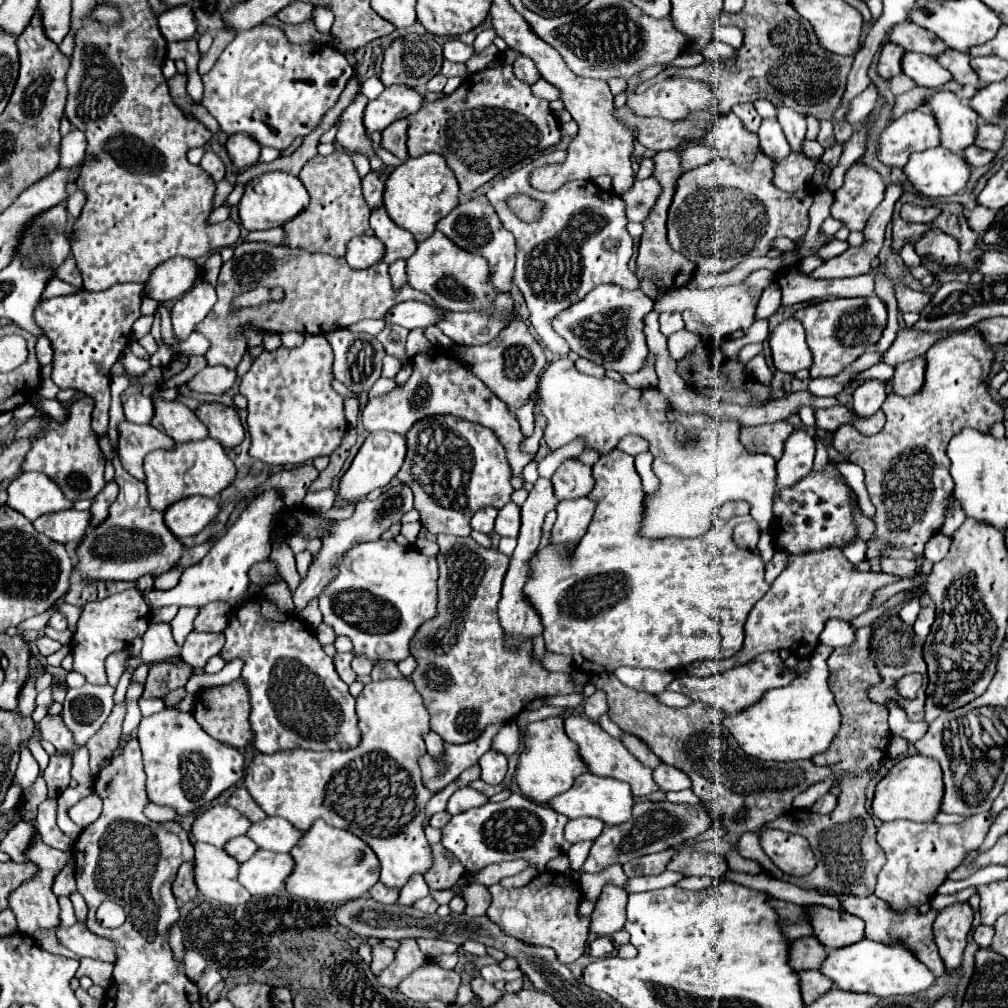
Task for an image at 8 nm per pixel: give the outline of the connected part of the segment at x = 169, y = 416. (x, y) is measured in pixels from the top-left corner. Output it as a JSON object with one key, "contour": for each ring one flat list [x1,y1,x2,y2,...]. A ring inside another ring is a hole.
{"contour":[[153,397,153,405,155,405,155,415,151,419,151,425,169,435,175,443,197,441,207,437,207,427,183,403]]}

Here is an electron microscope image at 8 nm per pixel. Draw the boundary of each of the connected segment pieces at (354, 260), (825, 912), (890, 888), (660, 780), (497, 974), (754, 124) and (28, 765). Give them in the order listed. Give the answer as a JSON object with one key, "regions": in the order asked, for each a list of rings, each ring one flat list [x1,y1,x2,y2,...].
{"regions":[[[369,235,369,237,355,237,351,239,351,243,347,245,347,263,349,267,355,267,355,269,367,269,371,265,375,265,377,261,381,261,385,253,385,247,383,243]],[[805,905,805,915,813,927,813,937,827,949,839,949,863,939,865,923,845,911,835,911,825,905]],[[989,813,967,817,963,823,937,825,937,823,915,823,915,821,891,821,883,823,877,831,877,843,887,855,887,863,877,875,875,895,895,909,907,905,923,905,931,901,937,887,947,879,947,873,957,867,967,855,969,847,977,849,991,827,993,819]],[[661,763,655,771,653,771,653,779,655,783,663,789,663,791,681,791,691,787,691,779,685,773,679,773,675,767,667,767,665,763]],[[497,963,493,965,485,965,479,969,479,975,489,981,489,983,495,983,495,981,513,981,513,979,519,979,523,977,523,973,519,969,513,969,513,971,503,971]],[[737,103,737,105,733,105,733,111,747,123,747,129,751,129,751,131,757,131,759,129,761,117,755,111,753,103]],[[23,741,23,743,21,743,21,759,19,759,19,767,17,767,15,777,13,777,13,785,19,785,19,787,21,787,21,799,19,799,19,803,17,803,17,807,15,807,15,809,19,809,19,807,21,807,23,795,25,795,25,791,35,783,37,775,39,775,37,761,33,759,31,751,27,749,27,743]]]}

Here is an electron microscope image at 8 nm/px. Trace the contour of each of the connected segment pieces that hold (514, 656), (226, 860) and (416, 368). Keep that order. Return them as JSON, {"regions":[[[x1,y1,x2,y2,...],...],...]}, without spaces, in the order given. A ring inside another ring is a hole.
{"regions":[[[437,535,439,543,439,611,435,619,429,619,419,627,411,641,411,655,417,661,417,669,411,679,425,701,431,715,431,731,441,735,447,743,469,743,475,741,491,723,509,723,517,717,533,699,547,695,567,695,583,691,571,683,567,673,553,673,533,657,533,641,525,639,519,643,519,651,505,649,503,627,497,617,497,603,501,597,501,583,509,565,509,559,499,549,485,549,471,537]],[[193,843,193,849,195,885,201,895,225,905,241,905,251,897,249,891,243,889,237,881,239,863,231,859,223,849,207,843]],[[439,351,415,355,411,359,413,373,407,379,407,383,399,389,389,391,387,395,375,397,373,401,369,401,365,405,365,409,361,413,363,427,369,433,377,433,377,431,385,429,385,431,395,431,395,433,405,435,419,419,425,419,431,415,459,415,459,419,479,423,497,435,497,439,503,443,503,447,507,451,507,461,515,473,513,487,519,489,523,485,523,479,521,479,523,467,535,459,533,453,525,453,521,449,521,445,527,437,523,435,519,421,511,415,507,405,481,379,477,379,467,367,463,367,463,363,453,361,449,357,445,361,441,361,441,355,443,353,439,353]]]}

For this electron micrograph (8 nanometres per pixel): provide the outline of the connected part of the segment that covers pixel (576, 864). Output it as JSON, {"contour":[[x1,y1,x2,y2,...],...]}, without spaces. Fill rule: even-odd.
{"contour":[[581,841,581,843,577,843,577,845,571,845,571,849,567,851,567,855,569,855,569,861,571,861,571,869,573,869,573,871,579,871,579,869,581,869,583,861,585,861,587,855,589,855,591,845,593,845,591,841]]}

